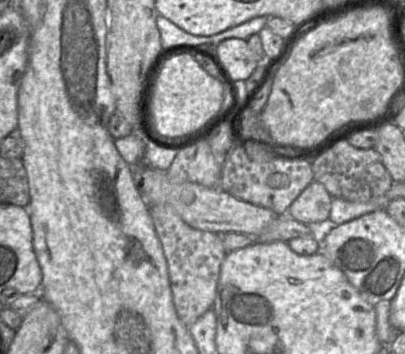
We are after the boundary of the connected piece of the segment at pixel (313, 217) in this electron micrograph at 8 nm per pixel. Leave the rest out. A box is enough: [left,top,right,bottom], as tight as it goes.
[286,180,331,227]

